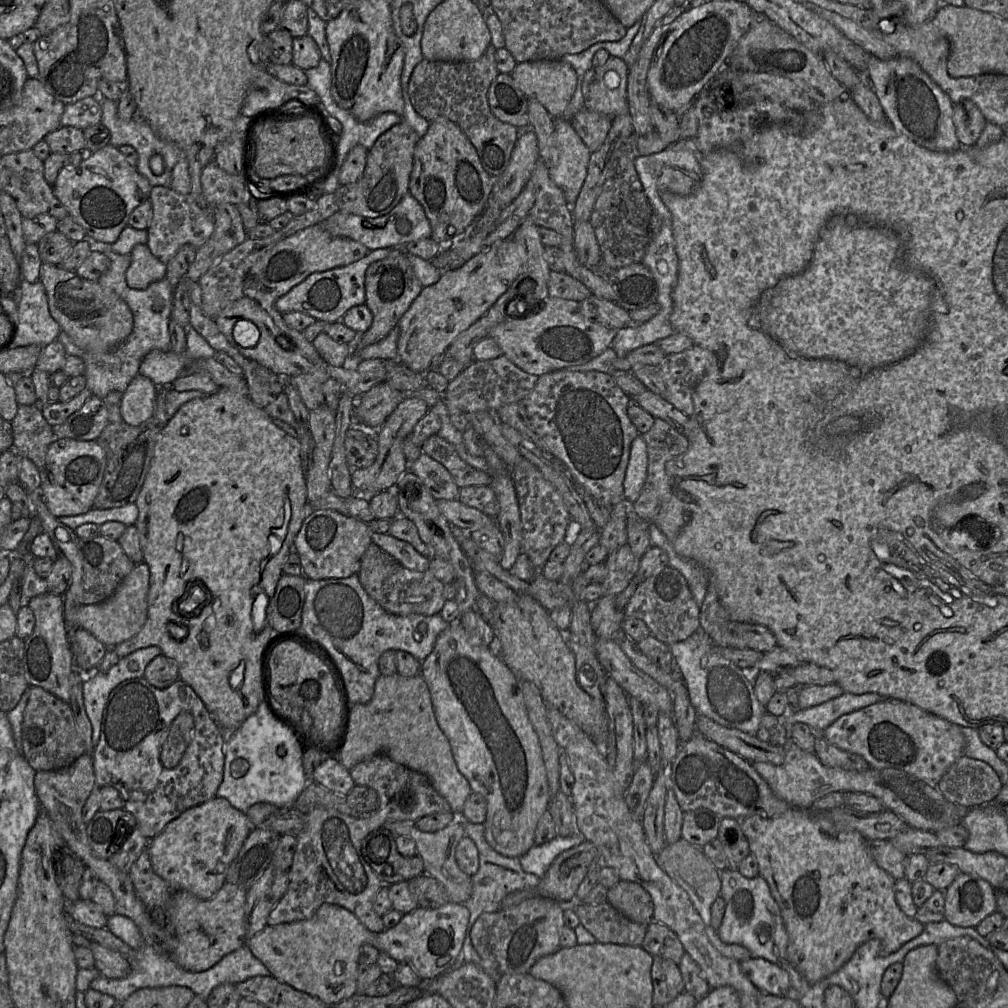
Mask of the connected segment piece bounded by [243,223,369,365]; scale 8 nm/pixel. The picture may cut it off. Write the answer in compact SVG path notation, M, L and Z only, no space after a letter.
M321 223L315 224L281 240L258 258L244 279L244 296L255 300L268 313L283 339L295 346L302 356L313 365L323 365L325 361L302 332L286 325L283 314L275 308L275 302L310 274L350 265L362 259L368 252L361 243L350 238L333 236Z

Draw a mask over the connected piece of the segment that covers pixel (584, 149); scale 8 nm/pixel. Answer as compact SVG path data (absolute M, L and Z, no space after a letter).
M557 121L555 139L559 160L554 168L549 169L549 175L564 193L567 204L572 207L586 178L591 151L575 131L571 121Z

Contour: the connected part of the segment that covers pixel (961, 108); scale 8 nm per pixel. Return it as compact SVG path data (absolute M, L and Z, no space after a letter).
M969 99L953 103L953 122L958 141L964 147L977 142L986 124L979 108Z

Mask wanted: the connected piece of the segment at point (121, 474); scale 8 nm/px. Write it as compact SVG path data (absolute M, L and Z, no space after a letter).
M158 389L153 416L140 425L129 425L120 412L122 396L123 392L112 391L103 399L108 412L108 423L96 441L105 452L106 467L93 503L95 509L119 508L135 503L149 471L158 436L171 419L168 419L165 410L165 392L159 393Z

